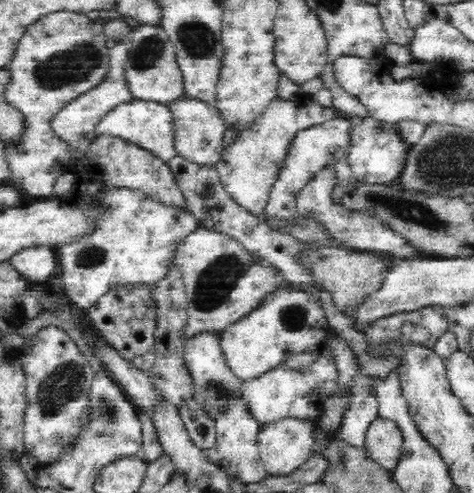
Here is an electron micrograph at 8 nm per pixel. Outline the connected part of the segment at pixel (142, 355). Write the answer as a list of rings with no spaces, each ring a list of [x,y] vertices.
[[[150,284],[128,285],[110,290],[86,311],[94,321],[105,342],[132,368],[149,373],[155,363],[153,330],[155,327],[154,300],[150,297]]]

